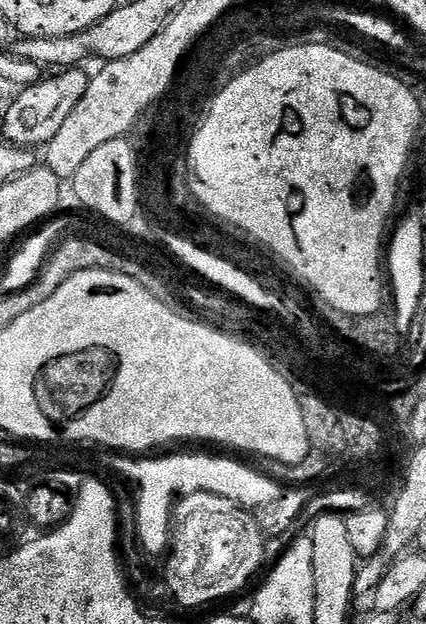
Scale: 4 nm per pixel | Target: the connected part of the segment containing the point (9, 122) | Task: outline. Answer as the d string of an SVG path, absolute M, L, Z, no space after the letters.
M83 67L66 68L41 78L27 88L19 89L12 100L12 105L4 112L4 136L7 143L15 144L17 148L29 150L43 149L58 134L58 130L66 122L66 117L72 113L74 106L82 102L82 94L86 94L89 73L84 73Z

